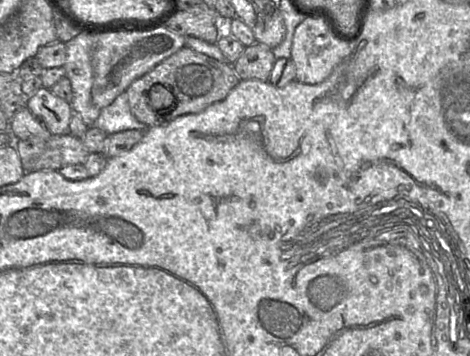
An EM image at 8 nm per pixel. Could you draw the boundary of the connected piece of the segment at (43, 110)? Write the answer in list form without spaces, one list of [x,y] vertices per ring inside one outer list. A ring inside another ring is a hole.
[[[41,87],[34,94],[25,98],[27,108],[52,135],[60,135],[68,131],[74,112],[71,103],[45,87]]]

